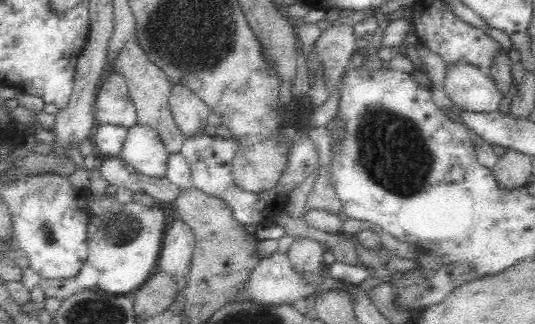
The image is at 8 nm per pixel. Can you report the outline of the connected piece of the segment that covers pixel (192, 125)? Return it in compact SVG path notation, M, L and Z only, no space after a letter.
M180 83L171 86L168 105L184 139L211 131L208 123L211 114L209 107L189 87L181 86Z

